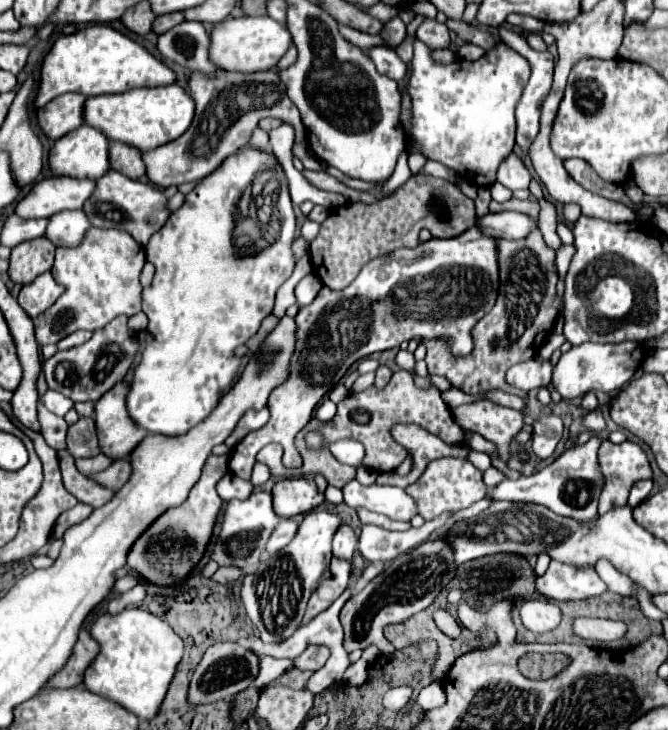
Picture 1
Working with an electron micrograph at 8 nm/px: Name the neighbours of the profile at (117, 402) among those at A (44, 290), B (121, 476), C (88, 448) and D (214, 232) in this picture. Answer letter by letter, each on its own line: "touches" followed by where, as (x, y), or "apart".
A: apart
B: touches (120, 458)
C: touches (96, 434)
D: touches (129, 415)

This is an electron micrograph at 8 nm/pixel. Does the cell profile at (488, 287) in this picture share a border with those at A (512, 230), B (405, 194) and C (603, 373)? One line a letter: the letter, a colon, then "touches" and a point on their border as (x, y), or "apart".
A: touches (485, 233)
B: touches (377, 257)
C: apart

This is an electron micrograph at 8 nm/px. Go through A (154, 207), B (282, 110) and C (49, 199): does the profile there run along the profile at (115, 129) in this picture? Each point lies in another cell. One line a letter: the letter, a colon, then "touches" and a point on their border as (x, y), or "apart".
A: apart
B: touches (185, 131)
C: apart

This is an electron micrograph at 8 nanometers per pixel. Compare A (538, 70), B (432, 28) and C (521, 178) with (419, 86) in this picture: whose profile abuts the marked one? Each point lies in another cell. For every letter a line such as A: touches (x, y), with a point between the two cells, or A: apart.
A: touches (523, 87)
B: touches (426, 44)
C: touches (500, 164)

